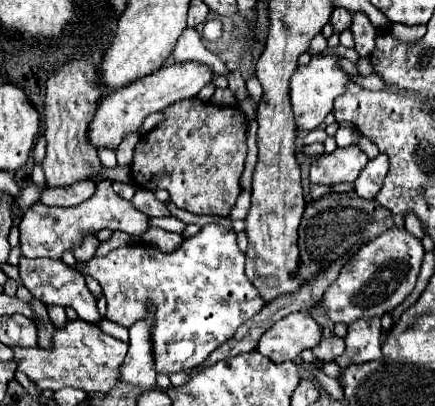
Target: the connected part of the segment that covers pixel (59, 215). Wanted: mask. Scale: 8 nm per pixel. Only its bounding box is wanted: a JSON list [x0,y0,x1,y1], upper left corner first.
[19,179,151,259]

